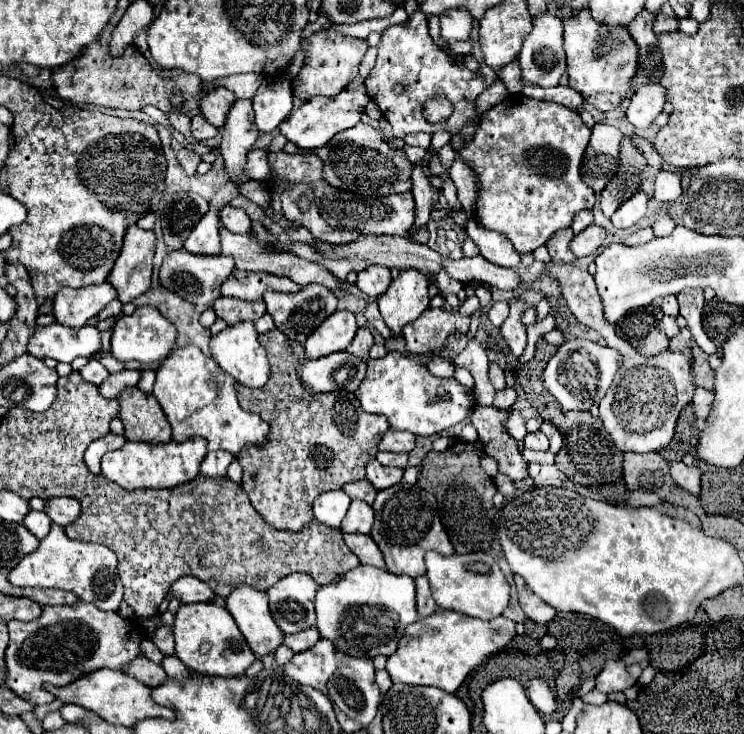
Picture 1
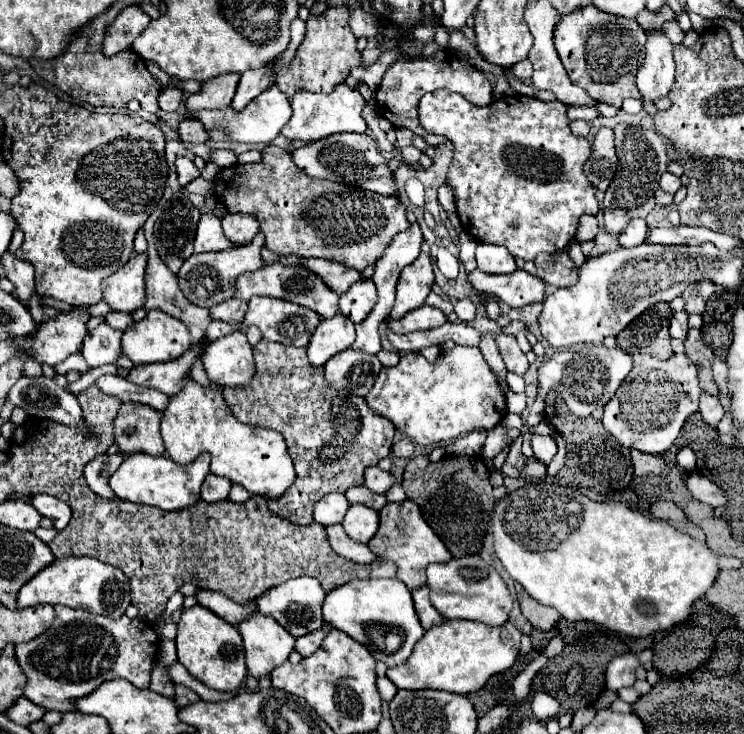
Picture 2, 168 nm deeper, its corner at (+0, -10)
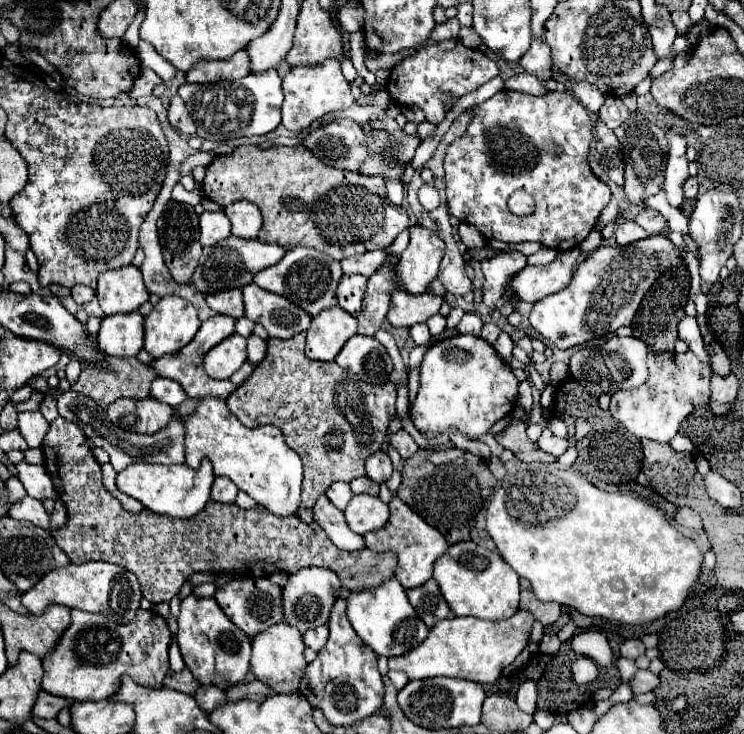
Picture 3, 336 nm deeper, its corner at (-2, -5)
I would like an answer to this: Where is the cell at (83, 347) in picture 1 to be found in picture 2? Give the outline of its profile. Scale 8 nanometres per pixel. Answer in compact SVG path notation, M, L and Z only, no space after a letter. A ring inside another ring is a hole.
M100 324L94 330L88 332L82 344L82 358L92 366L102 366L102 364L114 364L120 356L120 338L122 332L110 328L108 324Z

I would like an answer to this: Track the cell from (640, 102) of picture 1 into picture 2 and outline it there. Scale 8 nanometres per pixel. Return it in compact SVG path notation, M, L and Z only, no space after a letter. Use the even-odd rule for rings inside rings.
M648 32L648 42L646 42L646 58L644 64L636 76L636 86L638 92L642 94L642 102L652 102L656 104L662 98L668 98L672 92L674 84L674 60L672 60L672 42L662 34L662 32Z

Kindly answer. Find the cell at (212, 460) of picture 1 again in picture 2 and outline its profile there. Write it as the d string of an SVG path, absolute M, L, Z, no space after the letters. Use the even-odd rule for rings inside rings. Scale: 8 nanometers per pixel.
M210 472L202 484L202 500L206 500L206 502L224 500L224 498L228 498L230 486L232 486L230 480L224 480L222 476L216 476Z

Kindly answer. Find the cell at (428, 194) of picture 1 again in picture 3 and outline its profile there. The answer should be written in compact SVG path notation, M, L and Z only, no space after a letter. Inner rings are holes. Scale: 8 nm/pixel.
M386 267L368 279L368 287L362 299L362 311L356 317L358 333L374 335L382 327L382 321L386 319L386 313L390 307L392 289L394 289L394 283L390 281L390 271Z

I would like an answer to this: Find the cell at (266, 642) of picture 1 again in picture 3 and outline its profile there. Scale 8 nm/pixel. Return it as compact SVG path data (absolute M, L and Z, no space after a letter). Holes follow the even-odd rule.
M288 623L272 625L252 639L252 673L276 693L296 693L304 667L308 665L304 661L304 649L302 633L296 627L290 627Z

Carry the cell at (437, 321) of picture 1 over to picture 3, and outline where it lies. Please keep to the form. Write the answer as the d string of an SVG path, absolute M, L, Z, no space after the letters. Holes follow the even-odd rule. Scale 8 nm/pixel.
M394 289L388 311L388 321L394 327L412 327L414 323L424 323L428 317L436 315L440 305L444 303L442 297L432 293L410 295L408 291Z

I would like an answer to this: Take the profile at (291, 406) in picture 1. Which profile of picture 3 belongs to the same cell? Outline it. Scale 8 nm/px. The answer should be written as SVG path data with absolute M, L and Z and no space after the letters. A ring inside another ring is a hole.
M306 335L270 339L266 357L228 397L228 409L246 427L274 425L304 463L300 519L314 523L312 507L334 481L364 477L364 461L382 449L386 429L396 413L396 385L362 383L336 361L314 361L304 355Z

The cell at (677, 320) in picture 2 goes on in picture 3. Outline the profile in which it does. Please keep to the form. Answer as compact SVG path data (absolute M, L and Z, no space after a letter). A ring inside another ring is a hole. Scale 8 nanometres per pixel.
M684 317L678 325L678 335L682 341L688 343L690 351L706 365L710 365L710 357L708 357L708 351L704 347L704 341L702 341L702 335L700 335L700 329L698 329L698 323L696 323L696 317Z

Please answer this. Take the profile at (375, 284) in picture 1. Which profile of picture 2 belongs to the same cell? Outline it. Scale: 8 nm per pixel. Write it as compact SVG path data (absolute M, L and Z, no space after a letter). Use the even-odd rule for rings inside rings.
M358 280L352 288L340 296L340 312L348 316L354 324L360 324L376 304L376 286L372 280Z

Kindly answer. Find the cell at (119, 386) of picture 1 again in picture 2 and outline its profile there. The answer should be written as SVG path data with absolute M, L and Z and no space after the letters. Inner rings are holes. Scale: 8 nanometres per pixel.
M192 344L188 352L184 352L180 358L172 362L160 362L160 364L144 364L144 366L134 366L128 374L128 382L136 386L146 386L146 388L156 388L168 396L176 394L180 390L180 382L184 376L188 376L192 360L196 360L196 354L200 350L198 344Z

